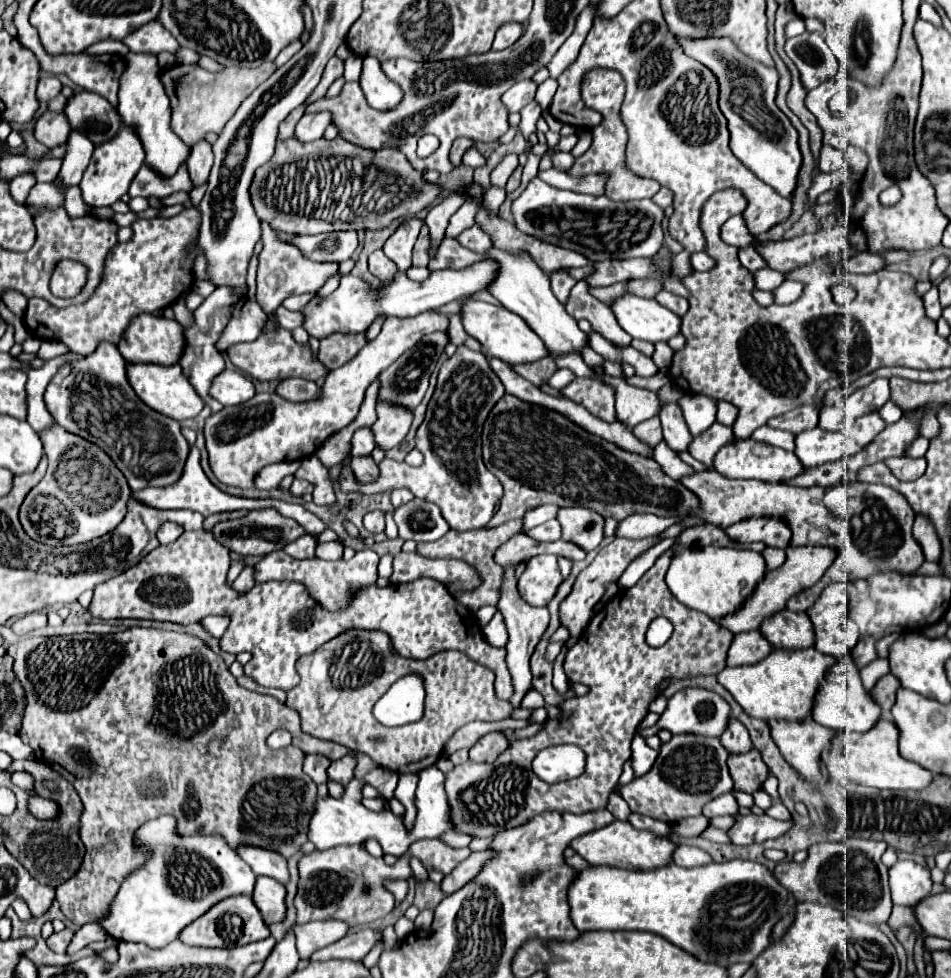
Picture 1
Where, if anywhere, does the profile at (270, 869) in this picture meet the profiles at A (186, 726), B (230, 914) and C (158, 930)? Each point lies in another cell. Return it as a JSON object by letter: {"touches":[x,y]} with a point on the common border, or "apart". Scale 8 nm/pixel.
{"A":{"touches":[262,847]},"B":"apart","C":{"touches":[245,862]}}

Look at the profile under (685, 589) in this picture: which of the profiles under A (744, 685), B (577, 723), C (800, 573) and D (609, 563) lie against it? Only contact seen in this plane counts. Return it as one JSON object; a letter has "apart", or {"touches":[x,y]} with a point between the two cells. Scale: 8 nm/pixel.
{"A":"apart","B":{"touches":[678,599]},"C":{"touches":[746,600]},"D":"apart"}

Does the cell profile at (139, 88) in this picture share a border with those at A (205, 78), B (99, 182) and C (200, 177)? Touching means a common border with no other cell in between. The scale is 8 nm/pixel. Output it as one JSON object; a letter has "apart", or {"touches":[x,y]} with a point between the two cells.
{"A":{"touches":[178,135]},"B":{"touches":[138,139]},"C":{"touches":[188,155]}}

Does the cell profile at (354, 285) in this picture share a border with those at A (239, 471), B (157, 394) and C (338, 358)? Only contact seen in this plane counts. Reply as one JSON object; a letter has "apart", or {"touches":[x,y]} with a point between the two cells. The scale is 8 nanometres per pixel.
{"A":{"touches":[410,316]},"B":"apart","C":{"touches":[343,334]}}

